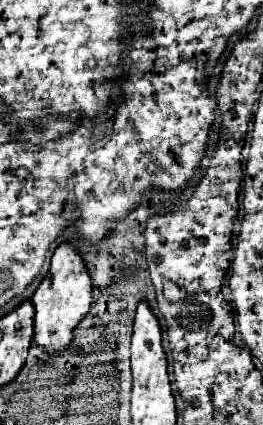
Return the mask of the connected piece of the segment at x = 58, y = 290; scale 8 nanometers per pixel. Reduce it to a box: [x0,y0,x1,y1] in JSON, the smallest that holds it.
[32,243,92,355]

